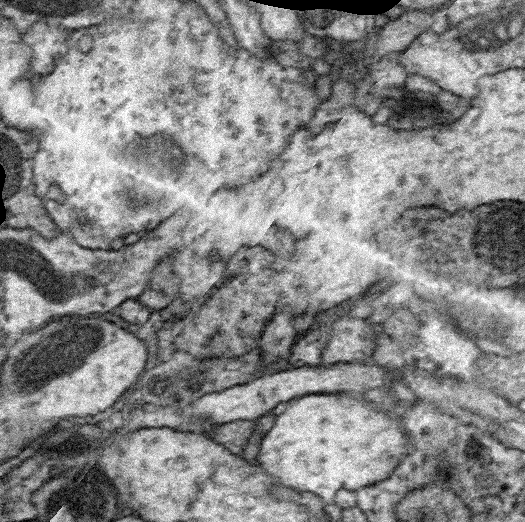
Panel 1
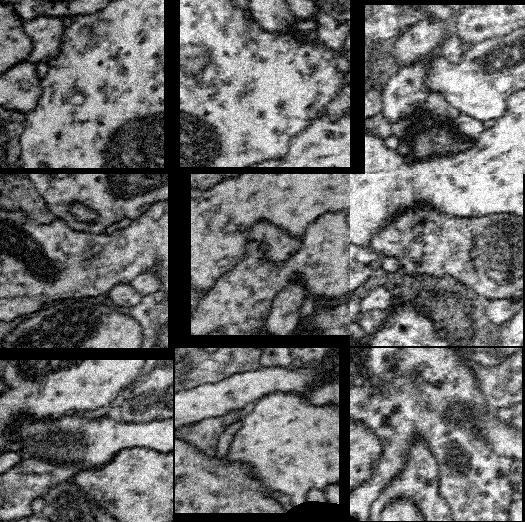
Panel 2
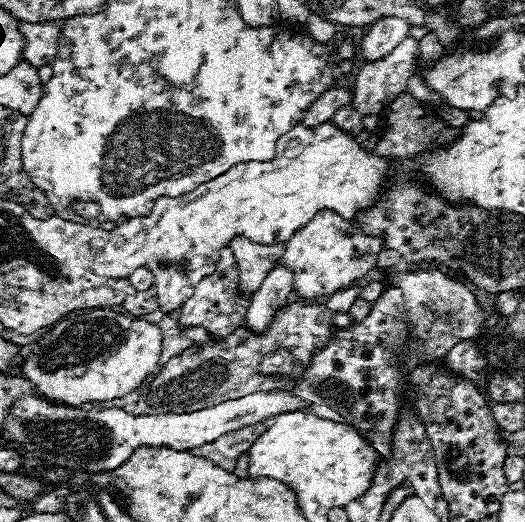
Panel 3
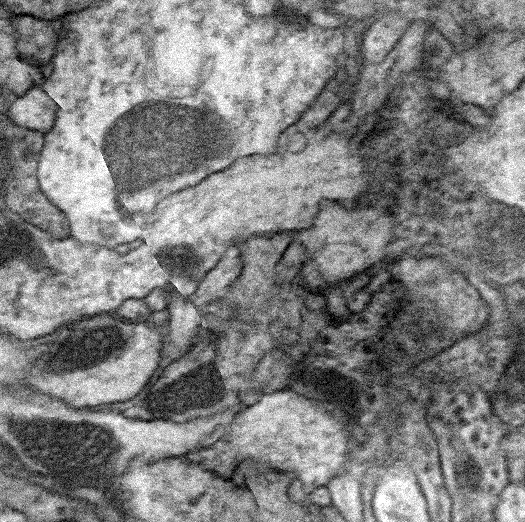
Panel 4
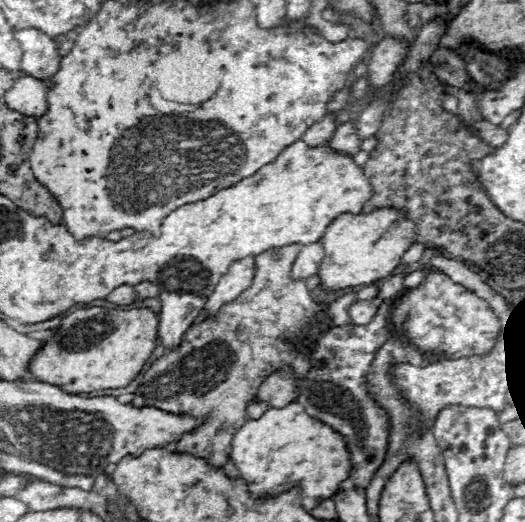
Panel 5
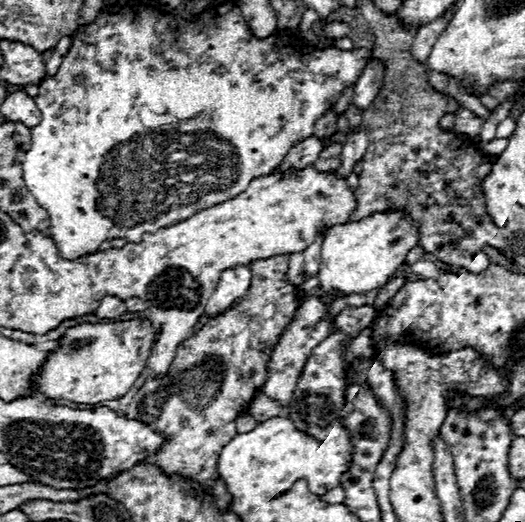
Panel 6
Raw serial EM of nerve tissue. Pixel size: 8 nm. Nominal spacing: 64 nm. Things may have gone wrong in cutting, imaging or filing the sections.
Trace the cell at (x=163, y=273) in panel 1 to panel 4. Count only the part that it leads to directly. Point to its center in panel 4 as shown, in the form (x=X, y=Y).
(x=157, y=302)

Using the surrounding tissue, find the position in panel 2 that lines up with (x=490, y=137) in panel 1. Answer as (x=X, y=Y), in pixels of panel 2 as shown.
(x=504, y=158)

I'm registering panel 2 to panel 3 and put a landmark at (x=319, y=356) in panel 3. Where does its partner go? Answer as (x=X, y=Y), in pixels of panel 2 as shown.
(x=317, y=354)

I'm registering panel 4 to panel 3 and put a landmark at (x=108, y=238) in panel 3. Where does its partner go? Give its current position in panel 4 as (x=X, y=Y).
(x=125, y=258)

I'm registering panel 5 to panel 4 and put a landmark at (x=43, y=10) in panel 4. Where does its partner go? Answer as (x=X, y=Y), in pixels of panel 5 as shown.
(x=50, y=23)

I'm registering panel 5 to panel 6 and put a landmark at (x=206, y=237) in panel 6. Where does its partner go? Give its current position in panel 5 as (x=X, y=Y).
(x=216, y=225)

